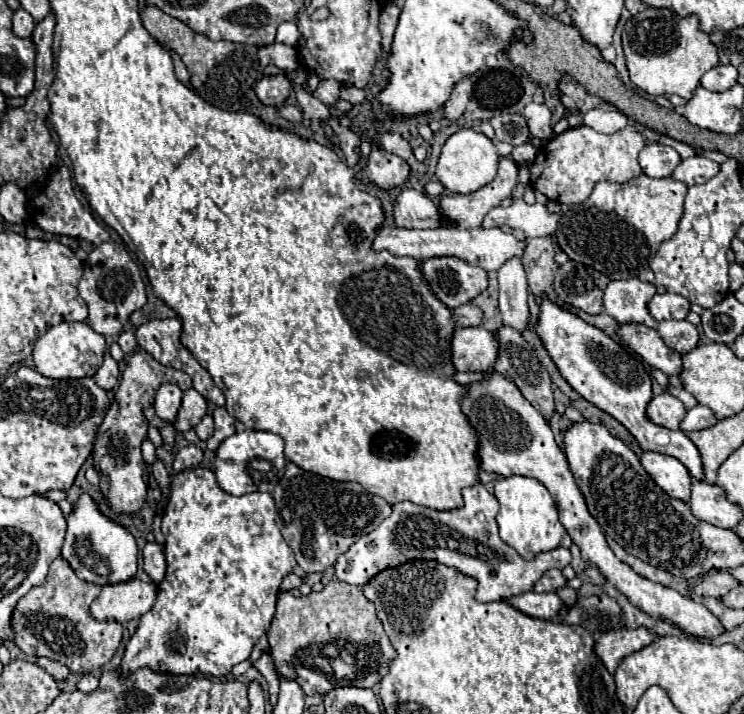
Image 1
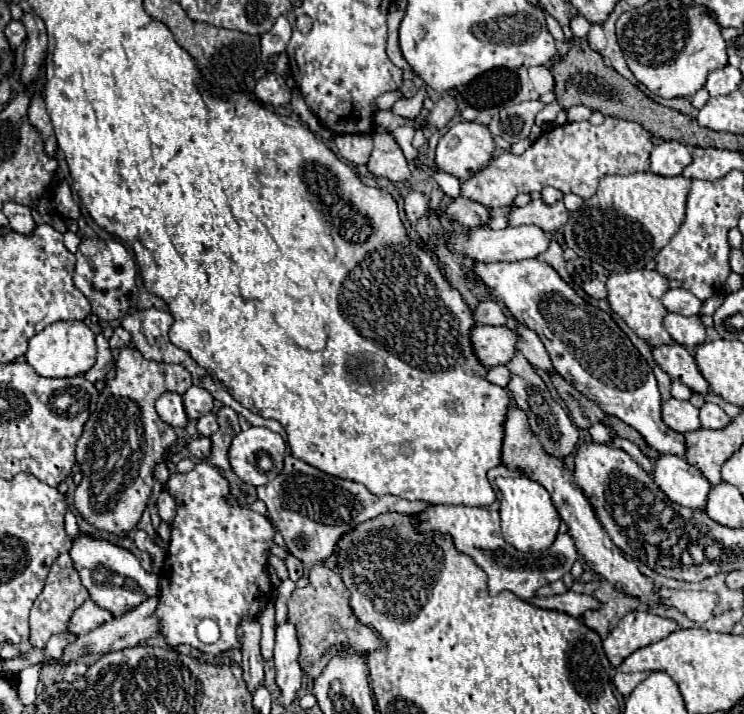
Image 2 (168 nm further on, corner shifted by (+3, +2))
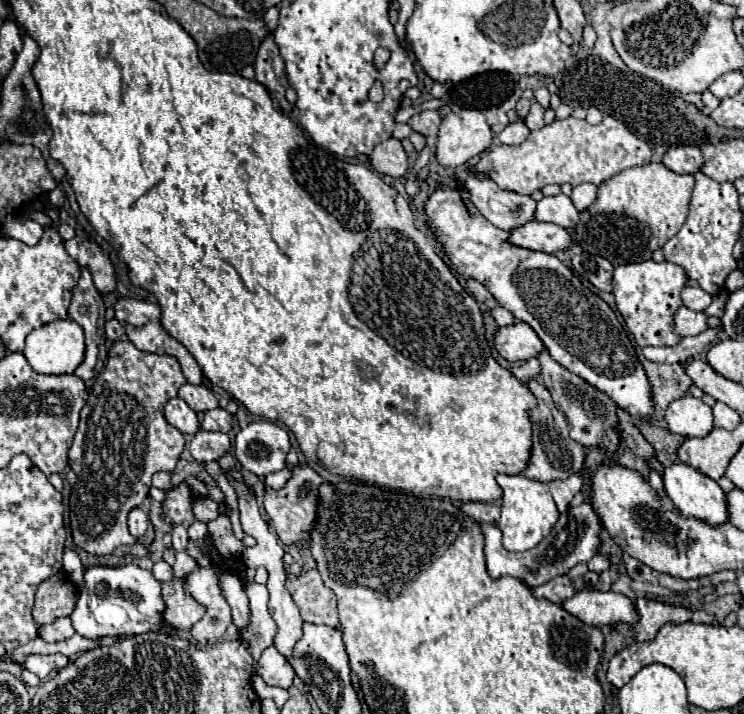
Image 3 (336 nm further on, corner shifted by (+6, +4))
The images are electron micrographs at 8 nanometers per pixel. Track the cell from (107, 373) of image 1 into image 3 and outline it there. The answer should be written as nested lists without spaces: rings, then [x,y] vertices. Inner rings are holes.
[[[81,271],[81,279],[73,291],[73,301],[69,307],[69,317],[77,321],[85,331],[85,361],[75,369],[75,375],[89,381],[101,371],[103,351],[105,351],[105,305],[99,291],[93,285],[91,273]]]

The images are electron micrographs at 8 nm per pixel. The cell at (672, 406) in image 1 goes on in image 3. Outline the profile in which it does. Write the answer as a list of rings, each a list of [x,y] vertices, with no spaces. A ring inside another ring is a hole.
[[[681,397],[669,403],[665,423],[671,433],[683,437],[705,437],[713,429],[711,407],[695,397]]]

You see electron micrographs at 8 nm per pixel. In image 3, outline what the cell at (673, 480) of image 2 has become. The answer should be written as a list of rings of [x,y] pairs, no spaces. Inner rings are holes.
[[[673,463],[673,465],[665,467],[663,485],[665,485],[665,493],[669,495],[669,499],[673,501],[673,505],[681,513],[685,513],[685,517],[695,517],[695,519],[707,521],[711,525],[719,525],[723,521],[727,521],[727,505],[725,505],[725,493],[723,493],[723,489],[713,479],[705,477],[701,471],[693,469],[691,465]]]

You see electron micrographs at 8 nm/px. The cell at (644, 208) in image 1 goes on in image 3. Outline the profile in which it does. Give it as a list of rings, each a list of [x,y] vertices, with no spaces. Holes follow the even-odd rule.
[[[649,163],[643,167],[631,167],[625,169],[611,179],[603,181],[597,187],[597,199],[595,203],[581,211],[579,223],[575,225],[575,243],[591,253],[591,255],[601,255],[607,261],[611,261],[615,267],[617,265],[627,265],[627,263],[639,263],[651,259],[655,249],[661,249],[685,223],[687,209],[689,209],[689,197],[693,191],[693,175],[679,175],[667,169],[663,163]]]

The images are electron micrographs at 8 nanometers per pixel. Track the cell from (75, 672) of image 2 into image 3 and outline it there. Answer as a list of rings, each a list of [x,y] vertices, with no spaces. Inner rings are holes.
[[[31,655],[25,661],[25,667],[39,679],[45,679],[53,669],[65,669],[65,665],[69,665],[69,659],[65,655]]]

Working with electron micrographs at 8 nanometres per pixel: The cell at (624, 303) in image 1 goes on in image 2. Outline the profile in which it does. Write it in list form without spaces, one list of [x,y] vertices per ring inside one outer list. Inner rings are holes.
[[[648,269],[626,271],[626,273],[618,273],[618,275],[610,275],[606,289],[608,289],[608,301],[610,301],[612,311],[618,313],[640,339],[644,339],[652,347],[672,343],[670,333],[662,325],[662,321],[668,313],[666,307],[662,305],[662,295],[670,289],[668,277],[660,275],[658,271],[648,271]]]

